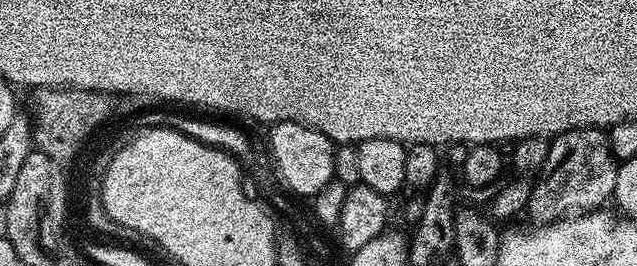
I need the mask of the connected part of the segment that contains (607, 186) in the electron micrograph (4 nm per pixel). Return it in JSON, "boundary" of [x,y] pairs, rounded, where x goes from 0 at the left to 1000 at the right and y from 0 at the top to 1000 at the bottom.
{"boundary":[[[906,477],[873,511],[835,692],[827,782],[832,842],[860,846],[876,823],[948,782],[961,752],[970,624],[956,553],[954,504],[945,481]]]}

